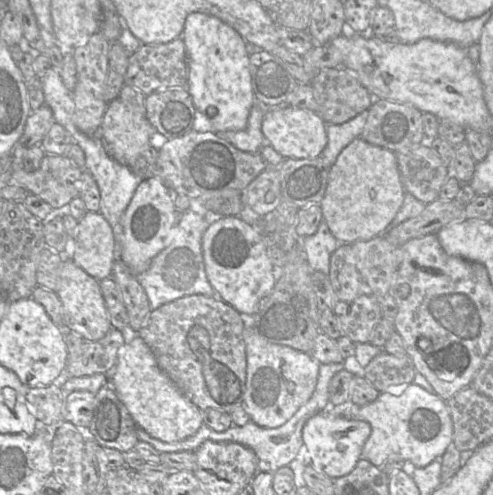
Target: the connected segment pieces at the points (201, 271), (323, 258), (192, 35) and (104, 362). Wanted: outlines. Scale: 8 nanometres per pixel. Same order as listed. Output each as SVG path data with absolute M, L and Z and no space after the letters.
M190 209L184 212L183 219L171 229L170 245L152 260L150 267L145 272L136 276L148 296L152 311L164 304L192 294L218 297L206 275L202 236L212 219L220 217L199 214Z
M325 219L314 235L302 237L302 243L310 268L329 276L331 255L343 243L331 233Z
M201 12L190 13L185 20L182 32L188 54L188 81L186 88L192 97L196 110L204 113L216 132L241 131L248 123L251 108L256 103L253 94L249 68L249 54L246 42L241 35L217 17Z
M112 326L107 334L97 341L83 340L79 353L76 356L68 354L66 369L71 377L82 377L93 374L105 374L108 370L115 367L117 362L118 350L125 344L122 331Z

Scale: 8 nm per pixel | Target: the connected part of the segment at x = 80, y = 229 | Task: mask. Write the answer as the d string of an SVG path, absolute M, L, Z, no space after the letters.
M87 211L77 225L73 262L97 280L112 275L119 246L109 222L100 212Z

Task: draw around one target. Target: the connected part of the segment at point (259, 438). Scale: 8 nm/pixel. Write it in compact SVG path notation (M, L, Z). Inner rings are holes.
M344 362L320 364L316 388L311 398L303 404L286 423L277 428L261 427L250 421L244 426L233 425L226 431L217 432L203 423L194 435L178 442L168 443L151 437L142 428L137 427L138 440L150 444L160 453L182 451L195 452L195 450L207 440L214 442L235 442L251 448L255 452L258 459L258 471L275 473L279 468L289 466L290 462L292 462L297 456L301 446L304 444L302 430L305 423L311 417L322 412L328 405L330 405L328 393L329 382L337 372L344 368Z

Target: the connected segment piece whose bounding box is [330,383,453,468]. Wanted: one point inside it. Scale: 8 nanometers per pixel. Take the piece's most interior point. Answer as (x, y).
(416, 426)

